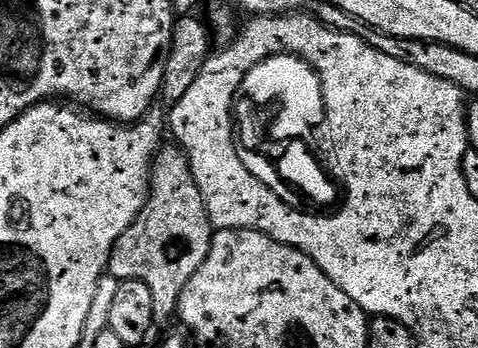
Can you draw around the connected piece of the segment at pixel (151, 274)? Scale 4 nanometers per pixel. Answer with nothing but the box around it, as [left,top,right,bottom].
[107,144,213,325]

